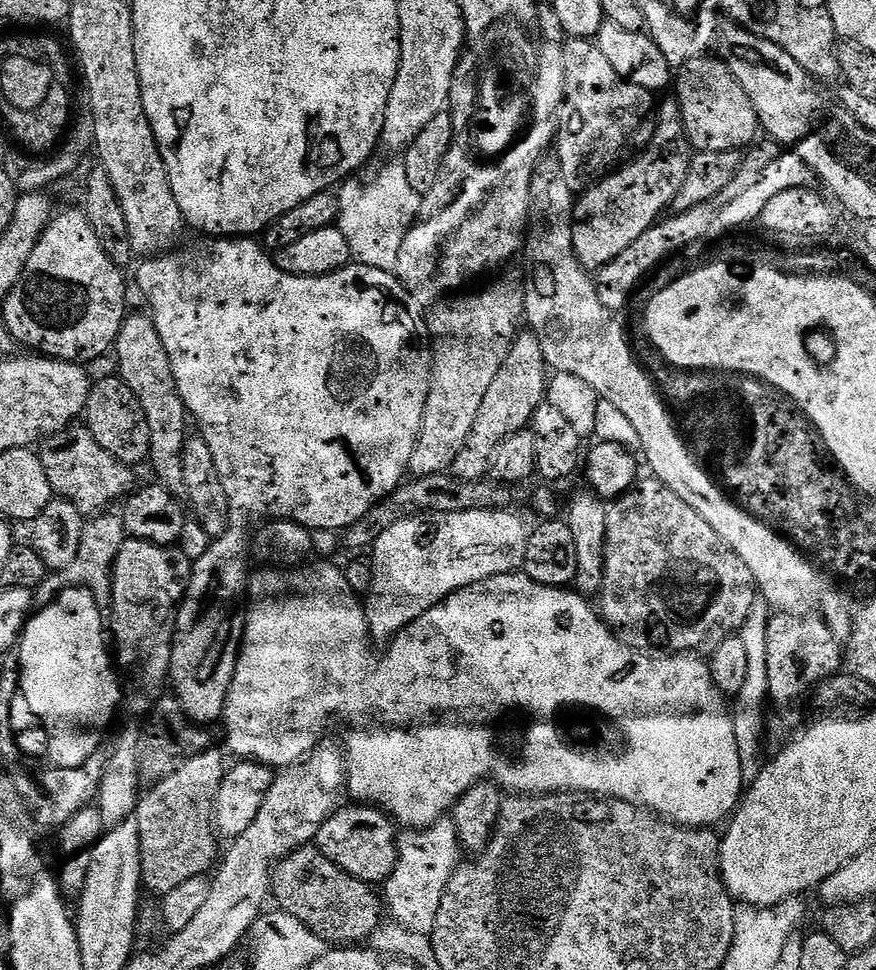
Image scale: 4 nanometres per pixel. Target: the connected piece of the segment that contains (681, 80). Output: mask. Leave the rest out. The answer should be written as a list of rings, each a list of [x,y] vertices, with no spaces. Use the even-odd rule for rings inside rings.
[[[712,54],[688,60],[679,65],[678,72],[680,77],[674,80],[674,99],[680,110],[680,123],[684,125],[689,145],[696,152],[735,152],[747,149],[758,133],[758,121],[750,98],[746,98],[746,90],[742,90],[734,74],[730,74],[724,63]]]

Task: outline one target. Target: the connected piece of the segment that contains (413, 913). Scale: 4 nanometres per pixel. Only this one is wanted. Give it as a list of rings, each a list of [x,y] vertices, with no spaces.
[[[437,822],[429,828],[407,834],[408,836],[404,837],[403,835],[399,839],[396,864],[382,888],[382,891],[386,894],[386,902],[384,900],[384,904],[386,908],[388,906],[391,914],[395,917],[392,918],[397,925],[400,925],[403,929],[417,937],[419,935],[427,937],[432,933],[438,914],[438,907],[441,905],[442,894],[457,867],[458,861],[456,861],[456,856],[458,852],[460,853],[460,845],[456,837],[456,830],[450,822]]]

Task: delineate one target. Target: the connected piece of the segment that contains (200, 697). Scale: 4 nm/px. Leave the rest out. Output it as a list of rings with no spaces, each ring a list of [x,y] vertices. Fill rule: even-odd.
[[[228,530],[223,536],[217,536],[209,543],[208,549],[191,565],[186,576],[184,598],[176,610],[176,633],[172,636],[170,666],[167,679],[172,680],[172,692],[180,711],[193,725],[208,726],[221,719],[224,704],[228,700],[228,691],[232,685],[232,675],[236,669],[236,657],[240,655],[242,643],[242,620],[236,617],[236,599],[246,592],[246,572],[244,564],[235,560],[236,536]]]

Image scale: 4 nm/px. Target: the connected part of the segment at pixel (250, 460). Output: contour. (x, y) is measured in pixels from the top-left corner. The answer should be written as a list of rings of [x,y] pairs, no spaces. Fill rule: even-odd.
[[[212,238],[204,242],[208,244],[196,244],[185,252],[172,250],[157,255],[155,259],[145,259],[148,261],[137,270],[136,280],[140,283],[141,294],[148,299],[147,311],[169,356],[169,365],[184,406],[191,419],[196,419],[208,431],[206,446],[214,458],[216,475],[220,477],[229,505],[240,512],[264,516],[260,518],[291,520],[312,532],[340,534],[401,487],[422,426],[430,364],[425,357],[424,360],[420,357],[420,348],[412,337],[416,324],[408,313],[409,305],[396,301],[398,281],[392,272],[352,262],[324,276],[291,276],[277,267],[273,257],[254,241],[252,238]]]

